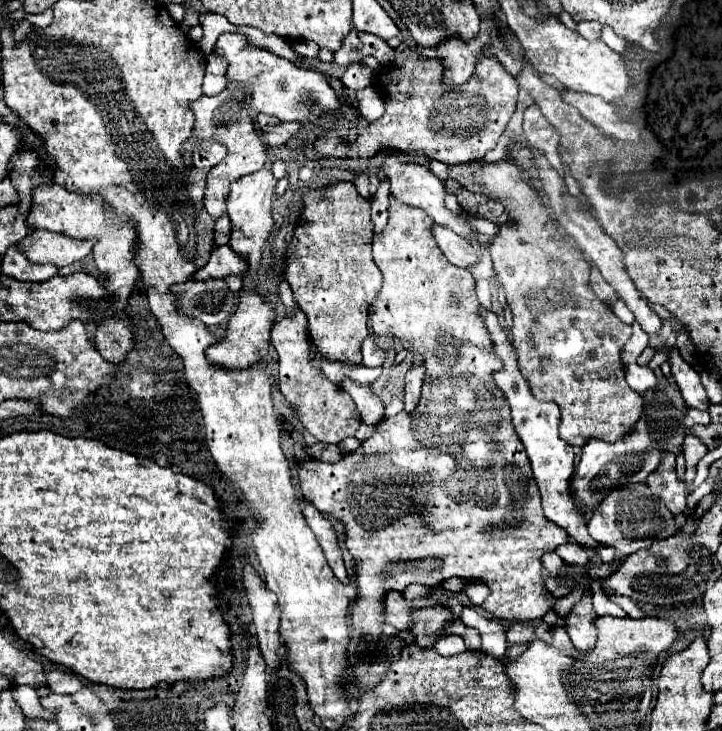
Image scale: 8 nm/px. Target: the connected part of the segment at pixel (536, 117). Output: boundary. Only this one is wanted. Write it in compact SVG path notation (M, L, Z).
M532 105L524 111L524 137L528 139L528 143L534 149L540 149L546 155L550 165L564 179L564 165L562 165L560 155L558 155L560 133L556 133L556 129L544 119L542 111L536 105Z

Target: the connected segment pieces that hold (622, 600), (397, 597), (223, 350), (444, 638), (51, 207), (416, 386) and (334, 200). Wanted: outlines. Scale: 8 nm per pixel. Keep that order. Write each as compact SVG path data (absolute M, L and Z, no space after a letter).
M611 595L609 599L622 607L627 615L632 618L638 619L645 615L640 605L638 606L638 604L632 601L629 597Z
M392 591L386 595L386 601L384 601L384 607L386 607L386 621L390 625L394 625L398 631L404 631L404 629L410 629L414 619L412 619L412 607L408 605L408 601L402 597L402 593L398 591Z
M242 289L238 311L230 317L226 337L218 341L214 347L208 347L206 355L216 365L222 365L226 369L246 369L248 365L260 363L270 347L270 329L276 321L274 307L256 291L256 289Z
M440 635L434 647L436 647L436 651L440 655L446 655L446 657L458 655L458 653L466 651L466 645L464 645L464 641L462 641L460 635Z
M52 183L34 189L32 209L28 213L26 223L32 229L66 233L76 239L96 239L98 243L94 245L94 261L100 271L98 281L116 295L116 299L112 301L112 309L122 309L126 305L126 299L132 295L140 279L138 265L134 265L134 249L138 247L138 235L130 217L122 217L122 215L114 215L112 211L106 211L104 201L98 195L86 197L80 193L70 193L62 185Z
M412 367L406 375L406 395L404 395L404 409L408 413L412 413L420 401L422 381L424 381L424 367Z
M338 183L324 191L304 195L302 219L294 229L294 237L286 255L286 281L310 321L310 337L318 345L322 357L350 365L362 365L362 341L368 337L368 305L382 287L382 273L372 259L374 229L370 221L370 203L358 195L354 183Z

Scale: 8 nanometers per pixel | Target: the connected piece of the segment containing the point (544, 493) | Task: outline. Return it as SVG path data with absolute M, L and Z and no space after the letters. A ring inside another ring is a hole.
M482 311L484 313L484 321L486 321L486 327L492 335L492 341L494 341L494 349L496 349L496 355L504 361L504 369L494 373L494 383L502 389L502 393L506 395L506 399L510 401L510 407L512 407L512 421L514 421L514 427L516 427L516 433L520 437L520 441L524 443L526 447L526 453L528 453L528 459L532 463L532 471L534 471L534 479L538 483L538 489L540 489L540 497L542 497L542 507L544 507L544 515L546 519L550 519L552 523L560 525L562 529L568 531L568 535L582 547L588 547L588 549L600 549L602 545L598 541L594 541L590 535L588 535L588 529L586 529L586 517L584 513L578 509L578 505L574 503L574 497L570 493L570 477L574 477L574 449L560 439L558 435L558 425L560 425L560 411L558 411L558 405L554 405L552 401L546 403L546 401L538 401L532 393L530 393L530 387L526 383L526 379L522 377L520 369L518 369L518 363L516 363L516 351L514 347L510 345L504 329L500 327L496 315L492 311Z

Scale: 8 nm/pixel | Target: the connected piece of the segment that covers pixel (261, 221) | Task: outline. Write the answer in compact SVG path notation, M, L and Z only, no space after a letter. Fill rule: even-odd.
M260 169L252 175L246 175L238 181L234 181L234 185L230 185L230 195L226 199L228 203L228 215L232 221L232 239L230 239L230 247L240 253L242 257L248 259L250 269L246 275L242 275L244 285L248 287L250 281L256 281L256 271L260 267L260 259L262 259L262 247L266 243L266 239L270 237L272 229L274 229L274 219L272 219L272 197L274 197L274 189L276 189L278 179L272 175L270 169Z

